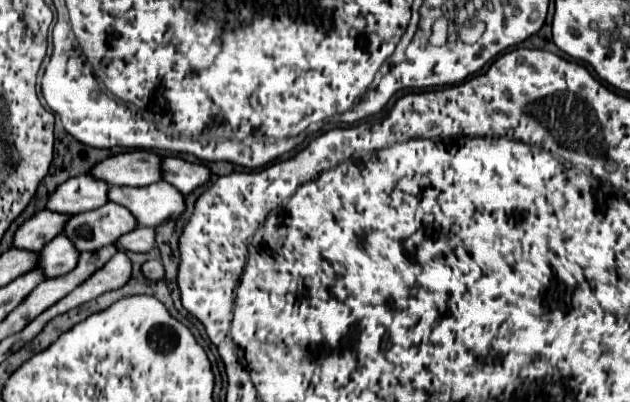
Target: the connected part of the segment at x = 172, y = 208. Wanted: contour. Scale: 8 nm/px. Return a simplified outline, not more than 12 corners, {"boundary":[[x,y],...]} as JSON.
{"boundary":[[171,184],[111,186],[137,226],[159,226],[183,214]]}

